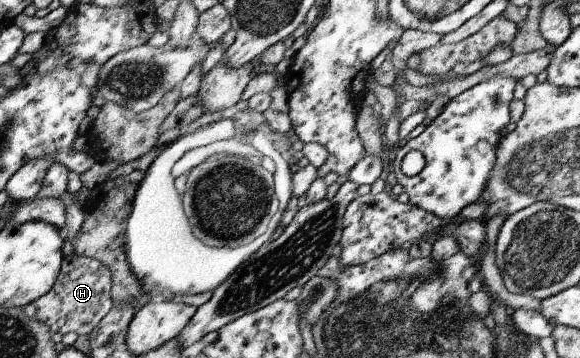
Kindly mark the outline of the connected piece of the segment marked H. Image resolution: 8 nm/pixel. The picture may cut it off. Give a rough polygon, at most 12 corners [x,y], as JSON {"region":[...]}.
{"region":[[64,256],[33,303],[52,333],[90,334],[113,306],[112,275],[89,256]]}

